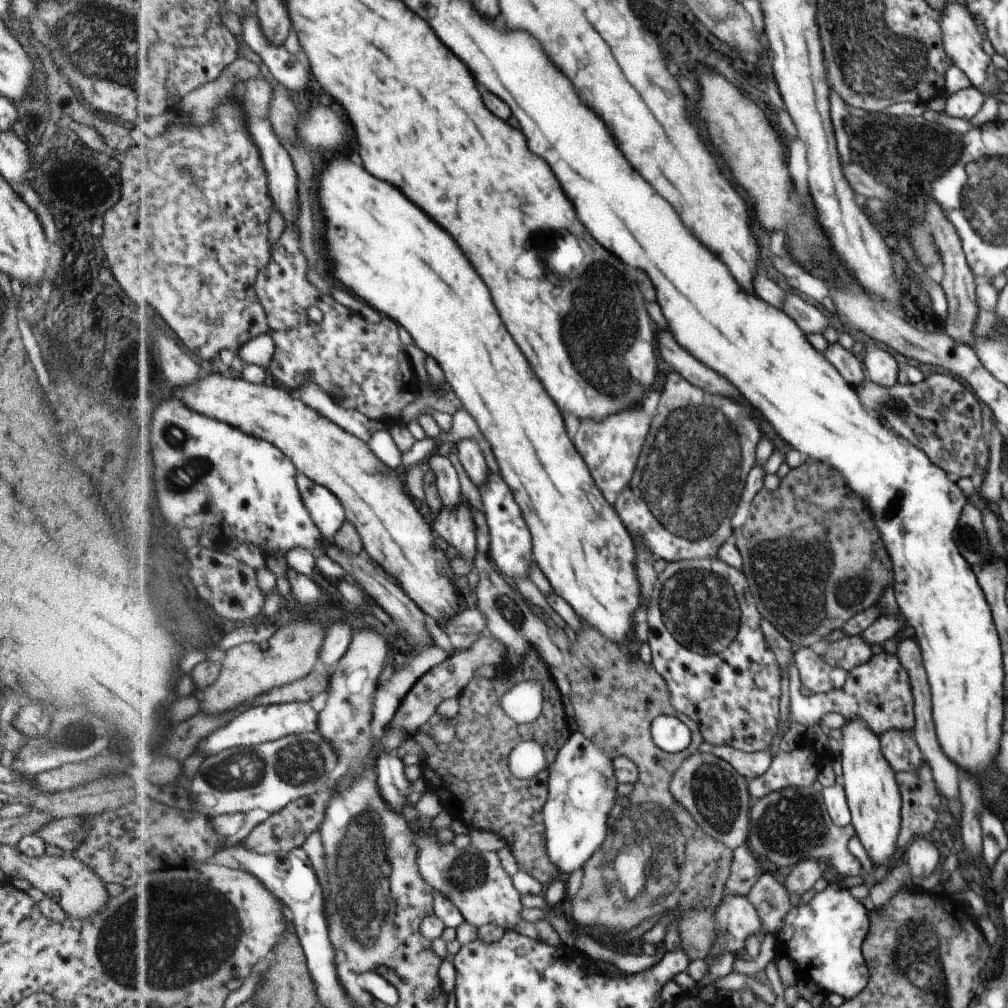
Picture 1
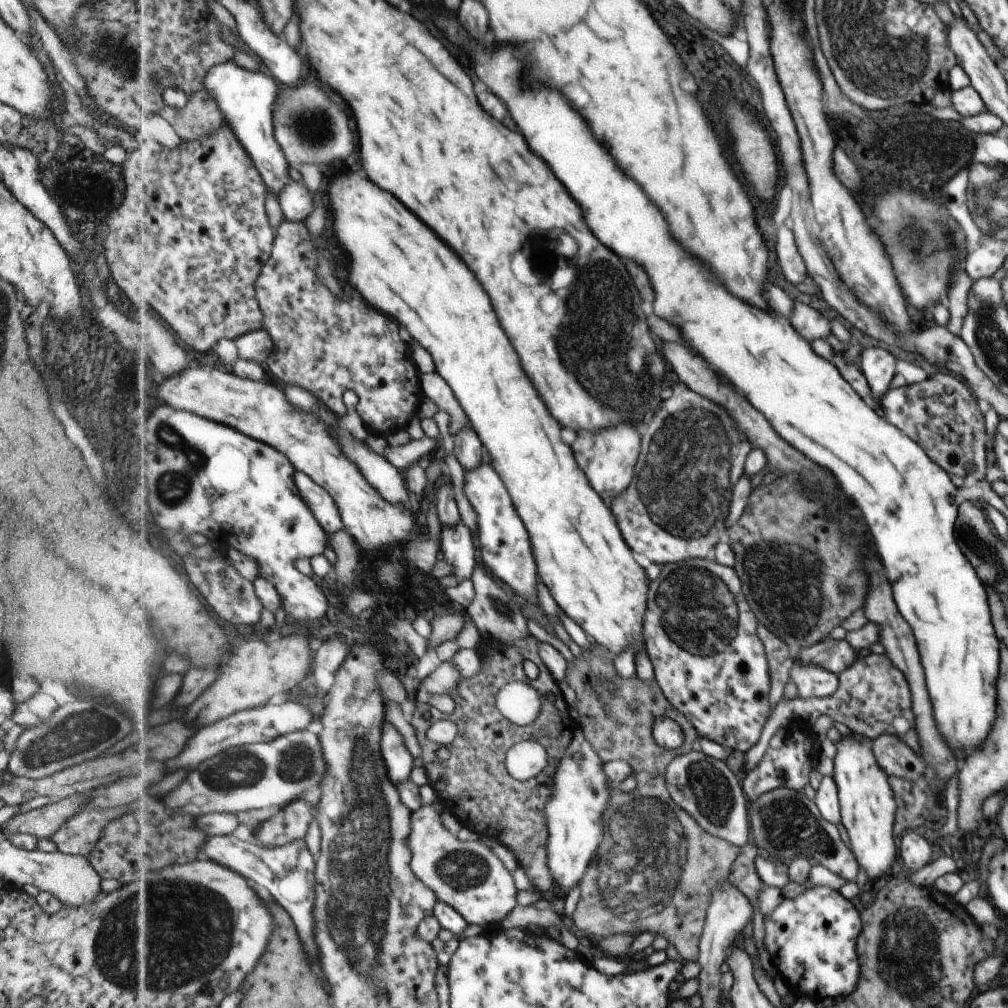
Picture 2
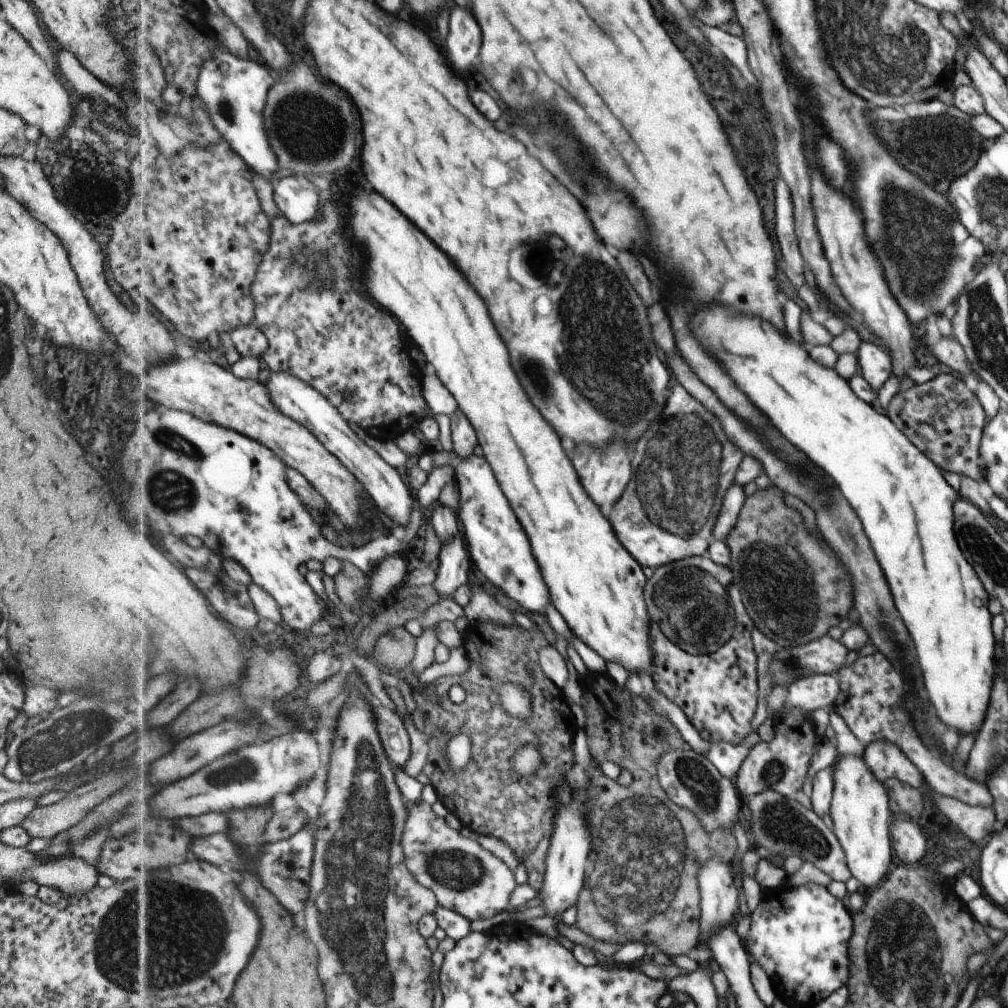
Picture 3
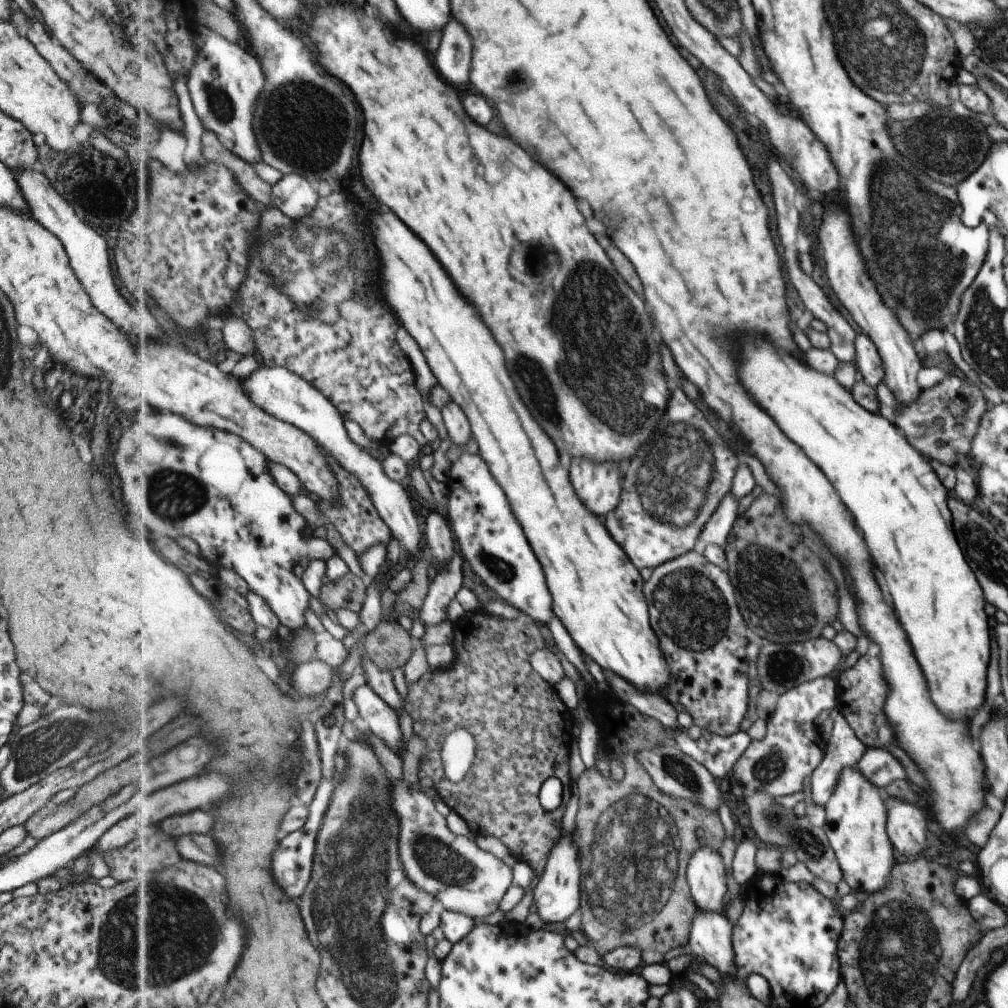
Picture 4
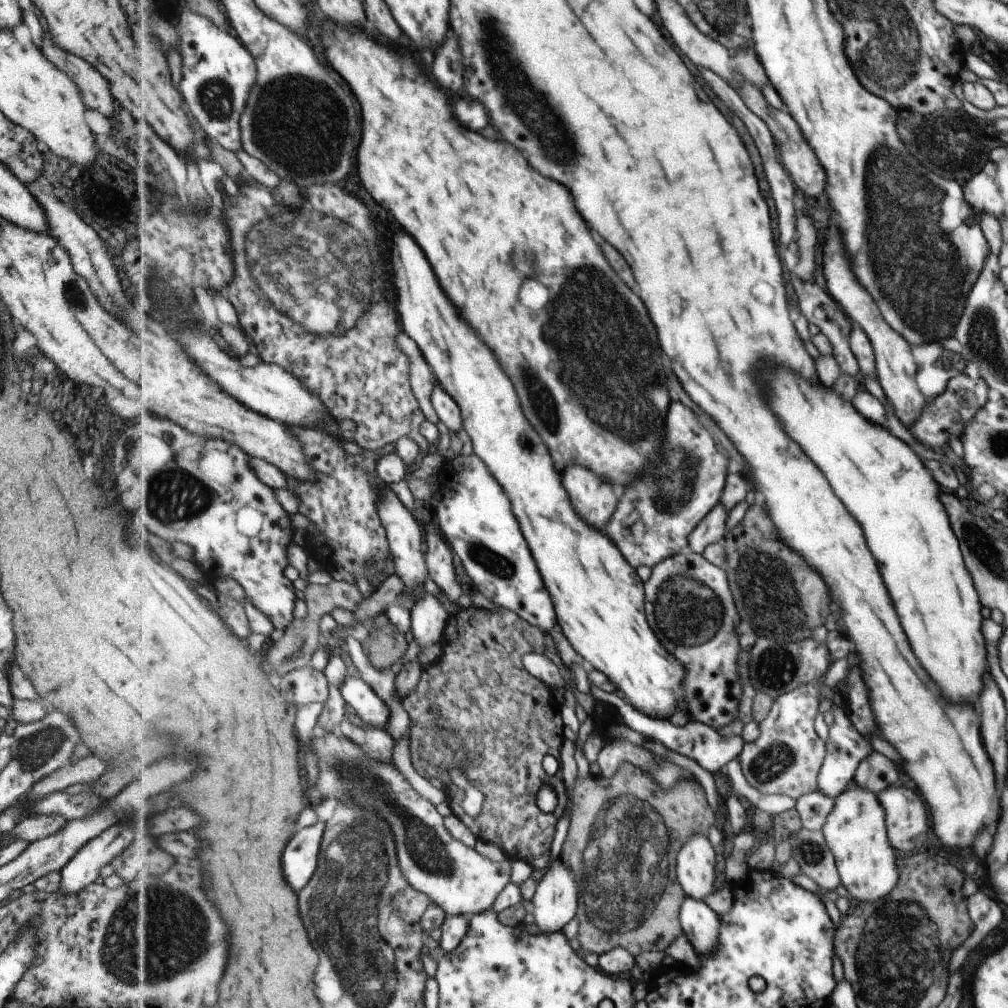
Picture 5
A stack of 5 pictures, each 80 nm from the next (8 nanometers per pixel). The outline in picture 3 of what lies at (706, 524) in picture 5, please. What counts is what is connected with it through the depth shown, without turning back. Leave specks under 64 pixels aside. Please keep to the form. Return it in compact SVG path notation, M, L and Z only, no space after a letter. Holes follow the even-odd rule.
M735 483L728 491L719 517L717 518L717 524L715 524L715 530L713 530L713 538L715 541L721 538L724 538L724 540L728 538L733 528L735 528L735 524L739 521L739 516L743 511L745 502L746 497L745 492L743 492L743 486Z

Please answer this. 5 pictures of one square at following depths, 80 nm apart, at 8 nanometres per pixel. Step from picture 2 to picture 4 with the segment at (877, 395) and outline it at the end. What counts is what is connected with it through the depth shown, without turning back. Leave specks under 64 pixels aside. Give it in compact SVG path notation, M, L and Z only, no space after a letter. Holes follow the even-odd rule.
M863 333L854 338L854 355L854 366L859 380L872 387L882 382L884 370L879 353Z

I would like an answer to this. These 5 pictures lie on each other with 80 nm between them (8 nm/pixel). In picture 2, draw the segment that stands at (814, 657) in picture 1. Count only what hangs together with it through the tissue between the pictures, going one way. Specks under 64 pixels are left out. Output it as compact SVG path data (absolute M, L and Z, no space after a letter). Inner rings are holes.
M794 662L791 681L797 686L797 698L826 697L836 693L837 676L821 666L803 666Z

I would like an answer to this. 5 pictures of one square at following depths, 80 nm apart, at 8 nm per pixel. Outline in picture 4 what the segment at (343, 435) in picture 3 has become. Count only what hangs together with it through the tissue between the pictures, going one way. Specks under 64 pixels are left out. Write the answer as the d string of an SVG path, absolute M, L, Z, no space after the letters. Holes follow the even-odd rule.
M261 365L255 373L248 379L239 379L244 387L248 390L250 397L269 414L288 422L289 424L298 426L301 430L312 435L320 446L331 453L351 474L357 475L368 493L372 496L372 501L376 504L378 514L390 526L393 539L397 539L401 543L401 550L409 554L410 558L414 554L415 548L419 546L421 540L421 528L417 524L417 516L413 508L414 496L406 482L393 480L386 472L383 466L383 459L376 458L367 452L364 446L357 444L351 436L349 436L346 422L340 410L329 400L313 383L306 381L301 375L295 374L285 367L267 367Z

